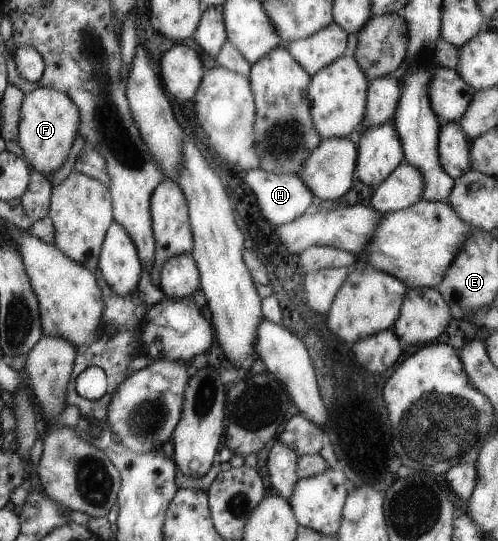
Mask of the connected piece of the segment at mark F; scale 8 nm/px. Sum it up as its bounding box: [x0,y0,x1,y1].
[17,87,78,173]

